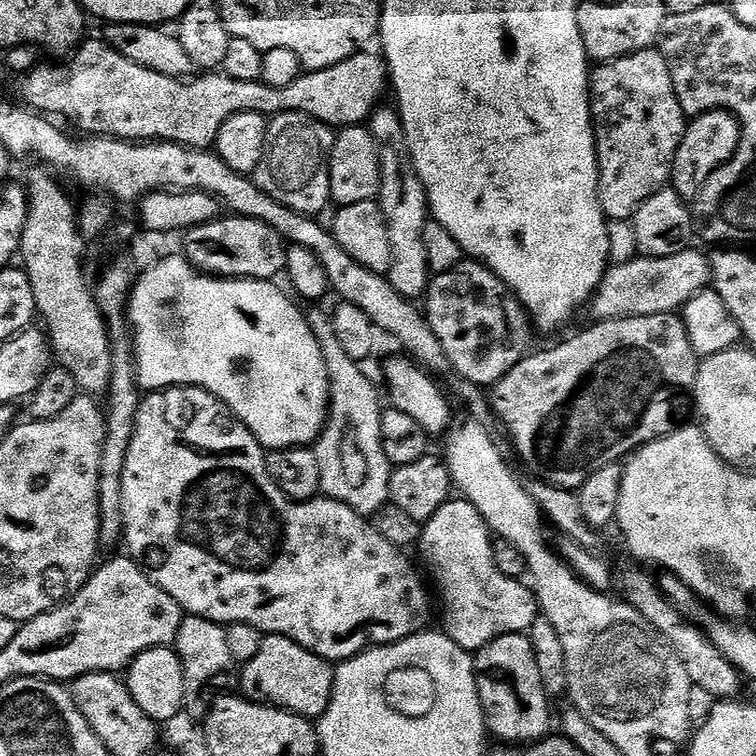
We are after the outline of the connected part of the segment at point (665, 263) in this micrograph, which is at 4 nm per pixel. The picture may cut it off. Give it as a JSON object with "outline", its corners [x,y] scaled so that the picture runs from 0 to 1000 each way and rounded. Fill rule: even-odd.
{"outline":[[[919,327],[881,341],[843,337],[827,349],[810,349],[792,384],[780,398],[783,423],[816,423],[824,418],[898,414],[913,394],[933,385],[942,373],[942,345]]]}

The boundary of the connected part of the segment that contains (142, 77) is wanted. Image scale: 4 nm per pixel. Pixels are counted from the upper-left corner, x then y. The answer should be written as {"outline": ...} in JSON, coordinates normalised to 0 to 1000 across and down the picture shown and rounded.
{"outline":[[[132,50],[112,52],[99,65],[95,77],[90,90],[49,87],[36,97],[30,102],[30,136],[54,151],[75,148],[90,159],[101,159],[111,177],[152,180],[156,185],[176,188],[221,188],[271,198],[284,192],[288,172],[294,172],[294,161],[316,148],[339,148],[351,156],[372,153],[376,148],[403,148],[444,172],[456,167],[480,165],[504,142],[507,132],[503,131],[507,130],[508,120],[512,123],[516,116],[513,85],[507,73],[497,70],[496,74],[492,66],[475,69],[472,74],[458,77],[458,82],[443,85],[431,93],[403,94],[389,108],[384,108],[384,114],[372,116],[352,114],[348,106],[315,108],[315,103],[304,103],[291,93],[275,93],[247,104],[222,102],[175,82]]]}

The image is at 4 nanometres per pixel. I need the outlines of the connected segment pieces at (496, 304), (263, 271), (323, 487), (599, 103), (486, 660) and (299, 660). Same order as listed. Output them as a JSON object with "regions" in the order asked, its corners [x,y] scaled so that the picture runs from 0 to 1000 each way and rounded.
{"regions":[[[[610,347],[601,352],[601,357],[573,364],[563,388],[565,397],[563,417],[569,431],[574,442],[579,442],[579,452],[585,452],[585,463],[590,463],[590,474],[595,474],[598,480],[598,492],[607,501],[636,511],[657,508],[687,476],[700,470],[698,448],[706,444],[706,434],[698,411],[693,409],[688,396],[643,351]]],[[[302,283],[279,291],[276,296],[263,296],[261,302],[247,303],[241,316],[241,337],[265,360],[278,365],[360,373],[366,369],[364,365],[369,360],[372,364],[378,356],[378,320],[357,298],[336,288]]],[[[430,413],[406,414],[407,430],[434,483],[434,557],[417,585],[415,597],[423,623],[423,649],[435,661],[446,661],[463,669],[475,683],[491,684],[515,665],[513,644],[520,615],[515,614],[505,595],[505,534],[495,509],[487,504],[478,483],[452,463],[442,442],[438,417]]],[[[872,62],[790,83],[780,95],[778,134],[783,142],[783,172],[788,176],[788,214],[794,218],[794,271],[804,291],[835,291],[854,262],[870,257],[888,239],[889,216],[907,168],[886,87]]],[[[664,840],[631,861],[630,906],[643,962],[657,980],[694,987],[718,979],[733,963],[728,922],[713,892],[712,877],[697,840]]],[[[351,840],[341,865],[321,880],[316,914],[341,931],[377,937],[394,947],[422,950],[437,934],[439,909],[444,901],[440,880],[421,865],[405,860],[394,849],[377,841]]]]}

